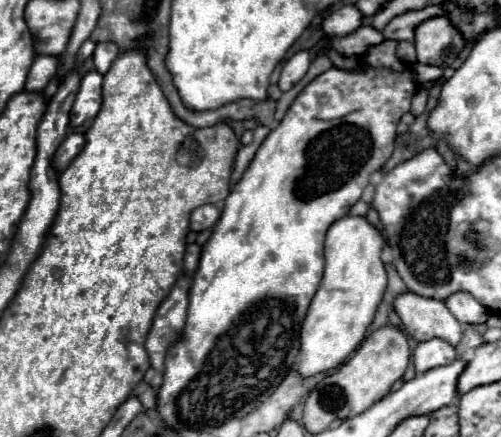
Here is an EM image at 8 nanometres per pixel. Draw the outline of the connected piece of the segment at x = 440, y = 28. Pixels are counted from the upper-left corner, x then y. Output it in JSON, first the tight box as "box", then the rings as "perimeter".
{"box":[416,16,464,66],"perimeter":[[[436,16],[416,28],[416,54],[420,64],[450,66],[464,48],[460,30],[446,18]]]}

